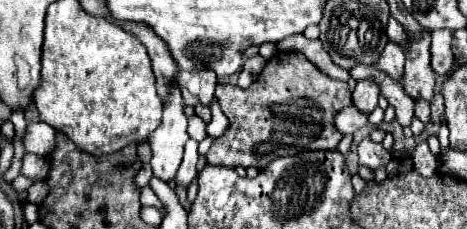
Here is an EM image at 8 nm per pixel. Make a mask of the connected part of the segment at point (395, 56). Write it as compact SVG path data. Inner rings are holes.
M388 43L382 51L382 57L372 63L376 69L384 71L386 75L390 75L396 83L402 83L402 75L404 75L404 61L406 61L406 55L404 55L404 49L398 45L398 43Z

